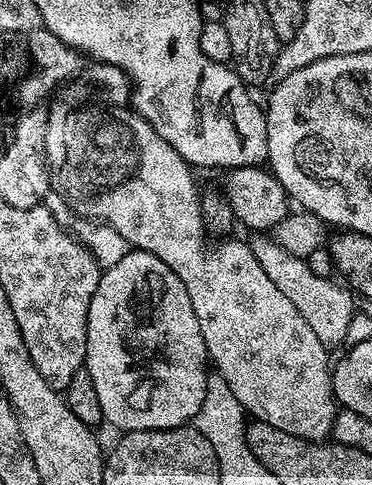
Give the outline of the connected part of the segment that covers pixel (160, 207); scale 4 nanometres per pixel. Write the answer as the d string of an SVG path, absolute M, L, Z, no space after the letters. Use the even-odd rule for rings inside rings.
M79 80L64 85L54 95L54 98L56 97L55 103L50 104L47 111L43 152L53 179L54 189L63 195L80 219L94 220L96 223L111 226L125 238L131 248L144 250L153 256L157 256L157 260L165 263L178 276L181 284L185 284L185 292L189 292L189 304L193 304L193 312L197 312L197 324L201 324L201 336L205 336L205 348L207 349L210 365L223 377L225 384L229 384L229 388L233 388L233 396L237 396L237 400L242 404L244 411L252 419L269 424L273 428L281 428L281 432L289 432L289 436L303 438L306 442L324 441L330 435L331 425L337 413L335 393L331 387L333 362L332 359L327 359L328 347L317 338L313 329L309 328L308 321L293 306L292 301L273 284L272 280L269 280L246 241L238 242L235 236L228 237L226 240L209 241L206 228L203 226L202 210L199 207L201 191L195 187L195 178L191 175L194 174L192 167L188 166L186 160L175 151L173 144L161 140L161 136L157 136L153 127L140 114L136 114L134 109L114 104L104 104L102 101L99 103L91 95L92 87L87 86L82 86Z

